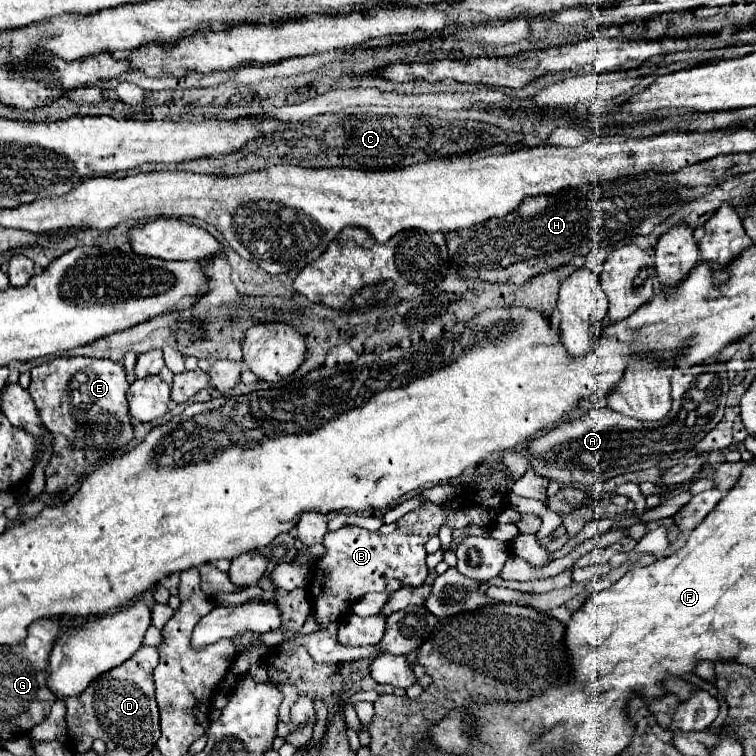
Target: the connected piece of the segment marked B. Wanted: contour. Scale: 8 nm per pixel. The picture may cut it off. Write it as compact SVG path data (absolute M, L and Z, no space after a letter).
M501 487L469 491L463 497L433 505L429 501L421 503L415 511L405 513L394 523L384 524L377 531L367 531L355 525L345 525L337 531L325 535L323 545L327 547L325 557L321 557L313 567L313 579L309 591L313 595L313 607L321 629L331 621L337 621L345 611L371 591L385 591L389 579L399 579L403 585L421 585L427 579L425 567L425 543L429 537L437 535L443 525L449 529L463 529L467 525L491 527L497 521L497 515L507 505L507 491Z

